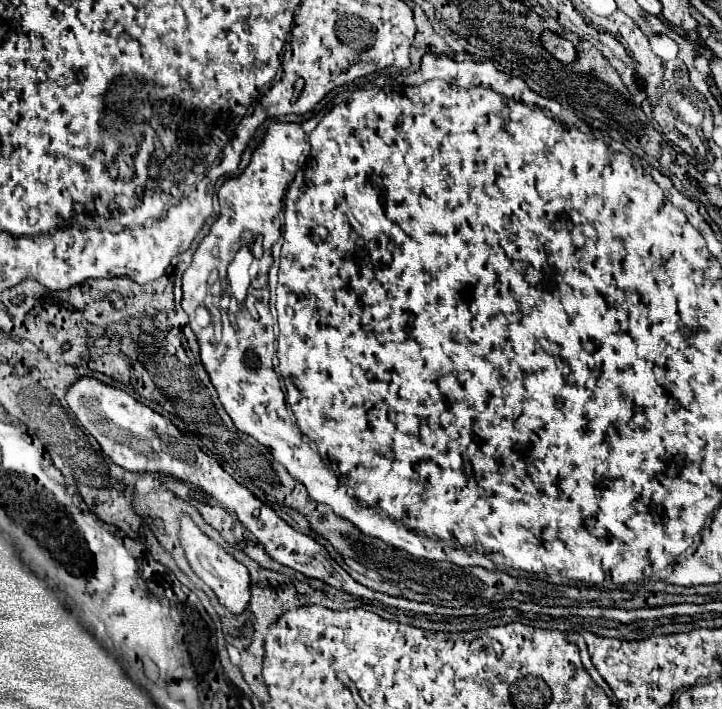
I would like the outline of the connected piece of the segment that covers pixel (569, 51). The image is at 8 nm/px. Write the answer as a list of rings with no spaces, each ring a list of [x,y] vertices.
[[[544,31],[542,35],[540,35],[540,41],[542,41],[542,47],[554,57],[554,59],[558,59],[558,61],[562,61],[562,63],[572,63],[576,57],[576,49],[574,49],[574,45],[570,43],[570,41],[566,41],[564,37],[560,37],[560,35],[556,35],[556,33],[552,33],[552,31]]]

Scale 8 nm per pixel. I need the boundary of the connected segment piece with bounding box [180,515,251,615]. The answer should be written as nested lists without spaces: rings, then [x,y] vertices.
[[[180,515],[180,545],[192,571],[216,593],[220,605],[224,605],[232,615],[240,615],[250,603],[251,579],[248,569],[226,553],[216,541],[210,541],[210,537],[202,533],[188,515]]]

